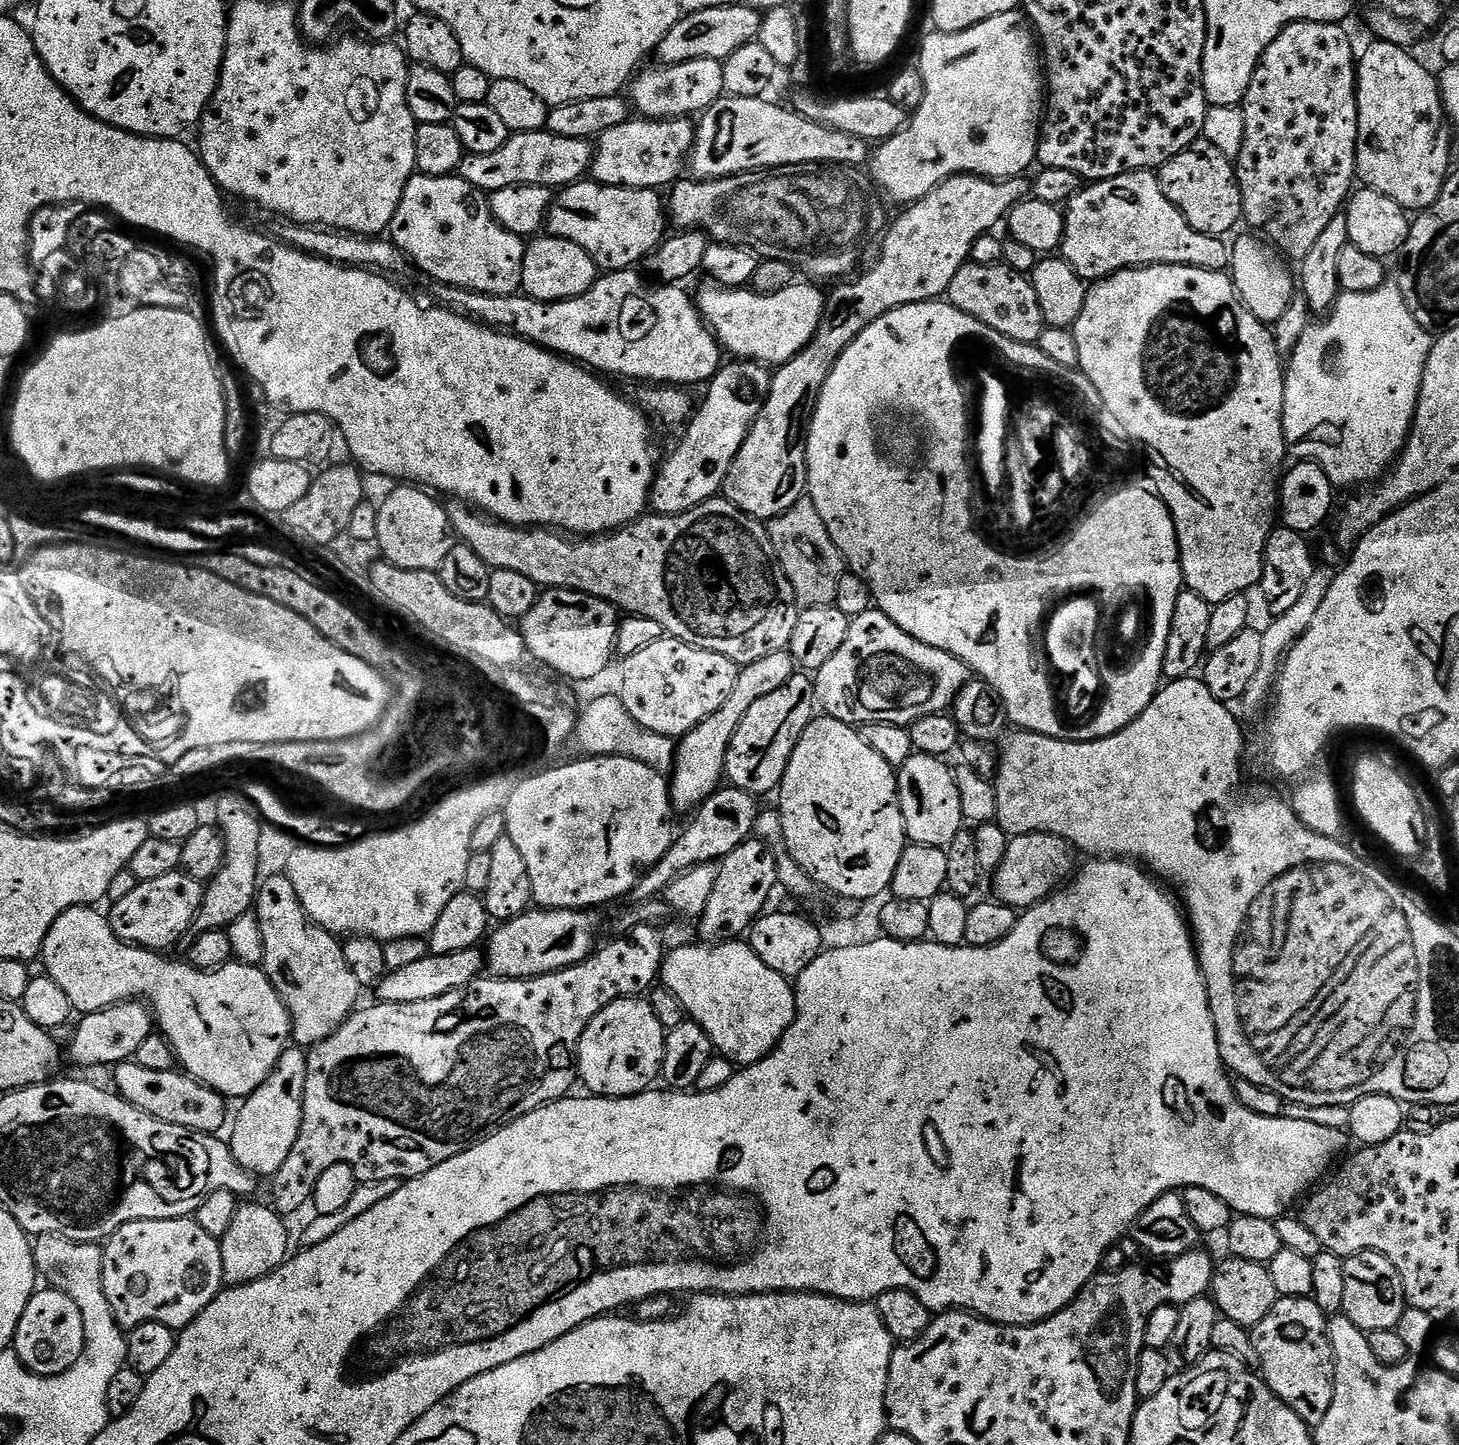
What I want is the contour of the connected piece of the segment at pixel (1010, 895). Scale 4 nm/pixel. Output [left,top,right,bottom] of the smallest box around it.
[994,832,1074,910]

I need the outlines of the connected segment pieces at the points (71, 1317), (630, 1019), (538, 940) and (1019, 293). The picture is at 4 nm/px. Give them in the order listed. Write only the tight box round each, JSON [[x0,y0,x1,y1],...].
[[14,1288,84,1376],[576,998,666,1096],[486,908,600,980],[946,262,1046,345]]

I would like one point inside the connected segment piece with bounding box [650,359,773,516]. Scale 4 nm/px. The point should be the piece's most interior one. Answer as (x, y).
(695, 472)

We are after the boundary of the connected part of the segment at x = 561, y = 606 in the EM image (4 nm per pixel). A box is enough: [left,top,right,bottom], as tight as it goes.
[518,588,621,680]

